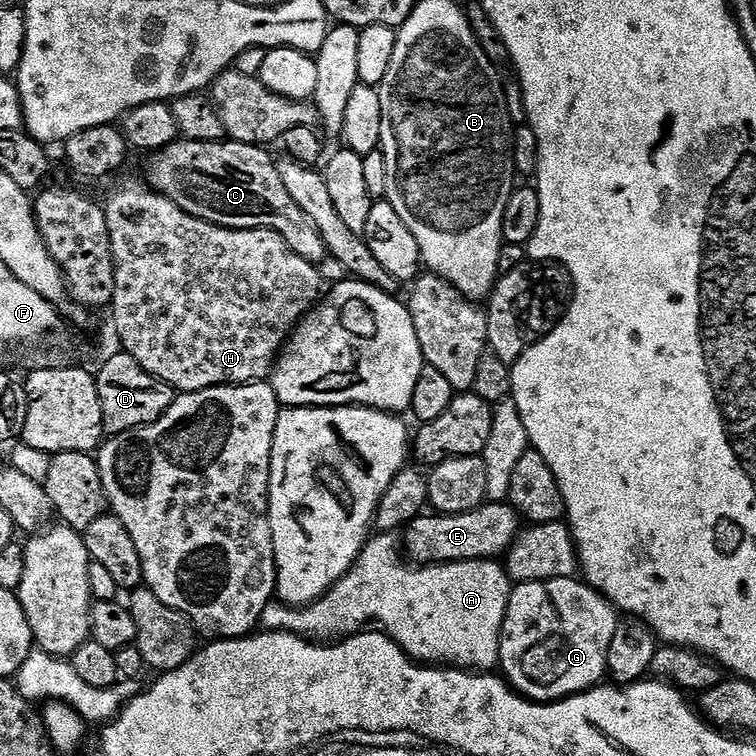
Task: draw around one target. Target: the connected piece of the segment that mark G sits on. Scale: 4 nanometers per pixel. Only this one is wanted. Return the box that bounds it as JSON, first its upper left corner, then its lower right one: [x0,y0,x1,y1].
[499,578,617,702]

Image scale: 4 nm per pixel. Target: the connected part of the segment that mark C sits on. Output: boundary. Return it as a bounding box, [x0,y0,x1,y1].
[144,138,326,265]

